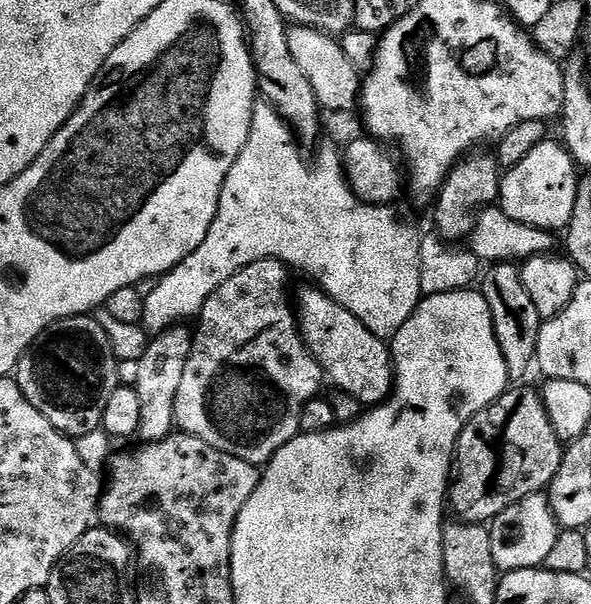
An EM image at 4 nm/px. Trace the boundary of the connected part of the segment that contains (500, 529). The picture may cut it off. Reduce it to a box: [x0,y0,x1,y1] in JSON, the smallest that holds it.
[489,492,561,572]

